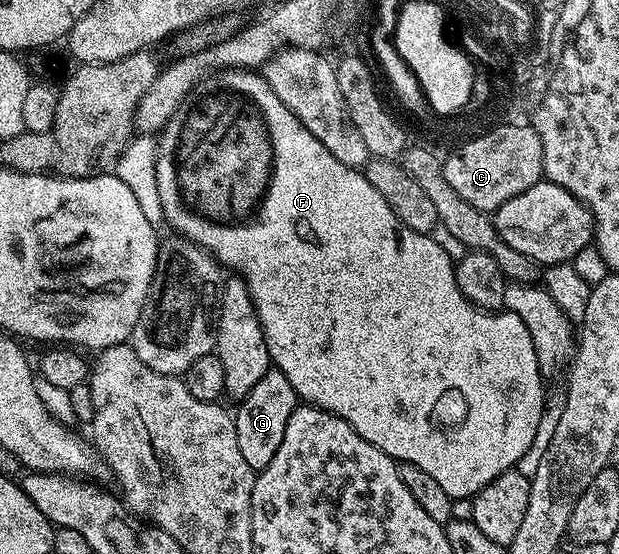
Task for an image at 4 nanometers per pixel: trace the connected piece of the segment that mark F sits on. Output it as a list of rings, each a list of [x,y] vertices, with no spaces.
[[[224,69],[218,75],[212,76],[210,80],[206,82],[206,85],[207,97],[199,97],[196,101],[194,101],[194,99],[184,101],[183,104],[179,106],[179,110],[167,120],[166,125],[163,126],[157,137],[155,178],[157,179],[157,187],[161,195],[163,219],[168,226],[171,224],[172,227],[175,228],[174,232],[178,234],[178,236],[185,237],[188,241],[200,245],[202,249],[209,250],[209,252],[214,255],[216,261],[219,262],[220,266],[226,267],[228,270],[231,268],[230,272],[232,274],[242,277],[243,280],[247,282],[247,290],[251,292],[255,310],[261,319],[261,331],[265,335],[265,343],[267,344],[267,350],[271,356],[272,366],[279,369],[281,375],[285,375],[285,379],[289,379],[289,387],[293,387],[296,398],[298,398],[300,402],[315,405],[318,409],[323,409],[327,413],[332,413],[341,419],[345,419],[345,423],[349,423],[353,427],[353,431],[357,431],[357,435],[361,435],[361,439],[365,439],[369,443],[373,443],[373,447],[385,451],[385,455],[389,455],[396,463],[413,463],[417,467],[421,467],[421,471],[426,471],[427,474],[433,475],[433,479],[437,479],[437,483],[441,483],[441,487],[445,490],[445,495],[449,495],[453,499],[470,499],[474,497],[476,493],[481,492],[489,483],[493,483],[493,479],[497,479],[497,475],[501,475],[507,469],[516,468],[521,459],[521,455],[525,455],[525,451],[529,451],[529,443],[533,443],[533,435],[537,435],[537,423],[541,423],[541,415],[543,414],[545,404],[545,392],[543,393],[545,378],[539,370],[537,351],[534,350],[533,340],[530,339],[529,331],[526,330],[525,323],[511,312],[491,312],[486,309],[478,309],[468,297],[463,297],[461,295],[461,287],[457,287],[453,259],[440,245],[436,244],[434,236],[418,233],[409,227],[405,227],[405,223],[401,223],[397,219],[397,215],[393,215],[389,203],[385,203],[385,199],[381,199],[381,195],[377,195],[377,191],[373,191],[373,183],[369,183],[366,172],[341,163],[335,158],[331,152],[295,118],[293,111],[289,111],[289,109],[281,103],[281,99],[277,99],[277,95],[273,95],[273,87],[269,87],[269,83],[263,78],[262,72],[249,69]]]

